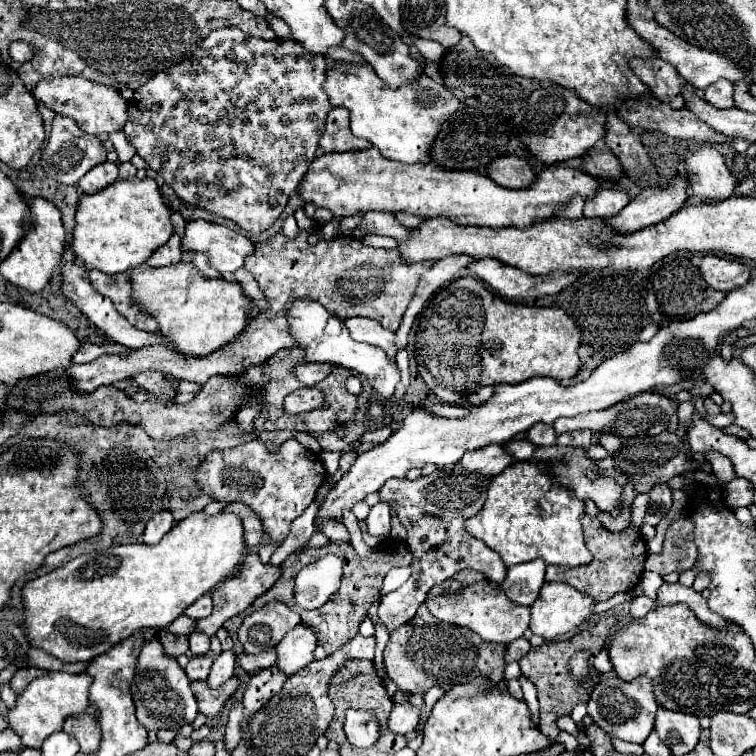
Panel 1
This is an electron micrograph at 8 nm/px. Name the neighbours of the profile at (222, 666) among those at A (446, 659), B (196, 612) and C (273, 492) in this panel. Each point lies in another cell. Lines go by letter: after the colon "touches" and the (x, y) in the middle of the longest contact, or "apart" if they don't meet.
A: apart
B: apart
C: apart

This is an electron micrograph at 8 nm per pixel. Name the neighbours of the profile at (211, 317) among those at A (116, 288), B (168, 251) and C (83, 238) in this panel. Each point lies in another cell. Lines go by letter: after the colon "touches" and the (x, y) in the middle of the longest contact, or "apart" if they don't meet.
A: touches (137, 306)
B: touches (162, 265)
C: touches (135, 267)

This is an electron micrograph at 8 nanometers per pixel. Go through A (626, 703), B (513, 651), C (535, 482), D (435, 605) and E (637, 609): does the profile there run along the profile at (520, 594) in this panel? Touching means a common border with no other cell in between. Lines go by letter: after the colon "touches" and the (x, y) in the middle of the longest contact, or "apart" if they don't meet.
A: apart
B: apart
C: touches (529, 561)
D: touches (510, 599)
E: apart

